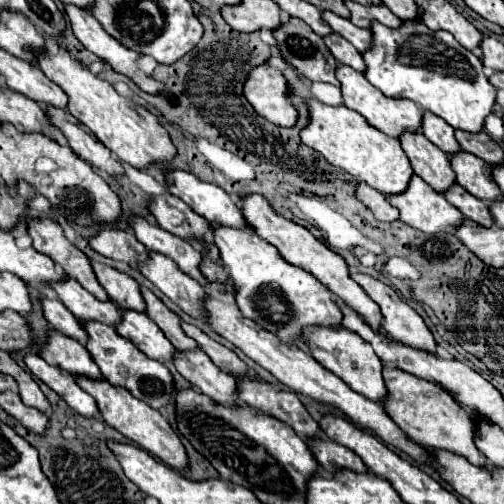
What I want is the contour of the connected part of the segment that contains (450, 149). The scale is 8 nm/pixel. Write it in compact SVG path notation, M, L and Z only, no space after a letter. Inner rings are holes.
M424 112L422 132L424 132L426 138L430 138L446 154L460 152L460 144L458 144L456 136L454 136L454 128L450 128L442 118L434 116L432 112Z

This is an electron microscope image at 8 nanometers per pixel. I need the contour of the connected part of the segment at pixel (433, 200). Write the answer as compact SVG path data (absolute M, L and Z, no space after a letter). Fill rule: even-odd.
M412 176L404 194L386 196L400 210L400 220L416 230L438 234L452 232L462 226L464 216L442 194L434 192L420 176Z

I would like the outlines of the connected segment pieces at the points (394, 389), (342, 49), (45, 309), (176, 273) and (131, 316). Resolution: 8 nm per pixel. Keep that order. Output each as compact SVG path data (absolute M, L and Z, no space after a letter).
M384 366L384 384L386 384L386 398L382 398L382 406L390 412L390 418L410 436L410 440L436 450L450 450L468 458L472 464L486 464L484 454L478 452L474 446L474 420L466 410L440 386L434 382L426 382L422 378L410 376L400 368Z
M330 34L330 36L324 36L324 42L326 42L326 46L330 48L332 56L334 56L340 64L352 66L352 68L358 70L358 72L366 72L366 62L362 60L362 54L360 54L348 40L344 40L344 38L338 36L338 34Z
M42 298L42 314L50 322L50 326L66 336L72 336L80 344L86 344L86 332L78 328L76 316L56 298Z
M150 252L150 260L146 260L146 264L138 264L138 270L186 314L202 318L204 288L186 276L168 256Z
M120 310L122 320L114 326L114 330L128 338L140 352L154 360L170 362L174 358L176 348L166 340L166 336L158 330L158 326L144 314L136 310Z

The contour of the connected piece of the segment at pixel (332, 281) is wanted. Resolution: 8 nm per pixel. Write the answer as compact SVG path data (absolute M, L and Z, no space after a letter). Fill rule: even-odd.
M260 194L242 196L242 214L246 218L246 224L254 230L254 234L258 234L262 240L272 244L286 262L290 262L292 266L298 266L298 268L310 272L312 276L316 276L326 288L330 288L330 292L334 292L340 300L344 300L348 306L352 306L358 314L362 314L366 318L366 322L376 332L380 330L380 310L378 310L378 304L374 304L370 300L370 296L366 296L366 292L348 276L348 266L346 266L342 256L332 252L326 244L322 244L304 226L300 226L300 224L296 224L296 222L276 214L274 208L268 204L268 200L264 196L260 196Z

